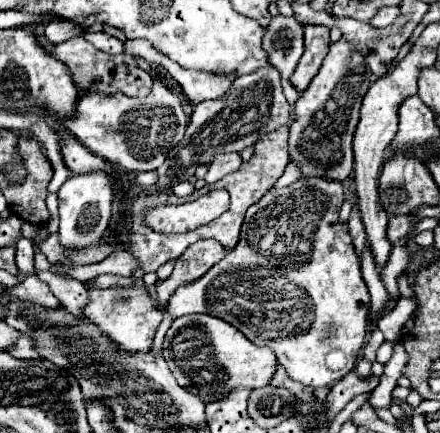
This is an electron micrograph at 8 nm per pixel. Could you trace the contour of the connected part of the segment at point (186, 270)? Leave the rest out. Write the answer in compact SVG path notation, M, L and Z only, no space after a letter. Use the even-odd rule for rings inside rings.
M201 240L191 244L177 260L173 274L157 284L157 308L165 310L165 304L169 302L169 296L173 296L173 290L179 286L191 284L193 280L199 280L213 264L223 260L227 250L217 240Z

